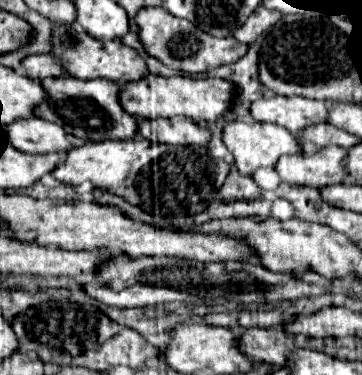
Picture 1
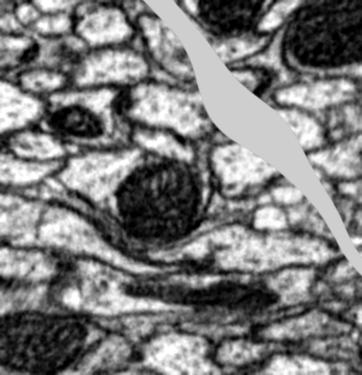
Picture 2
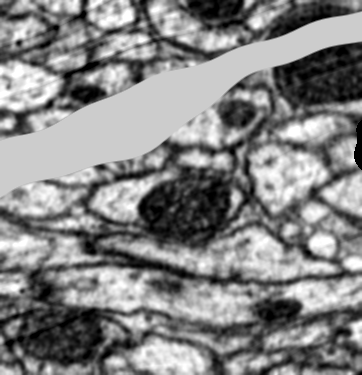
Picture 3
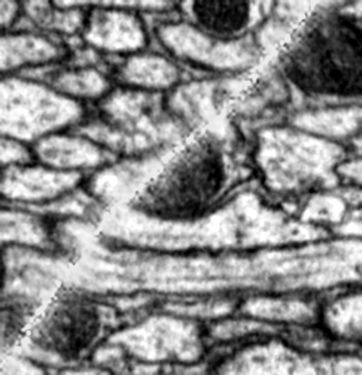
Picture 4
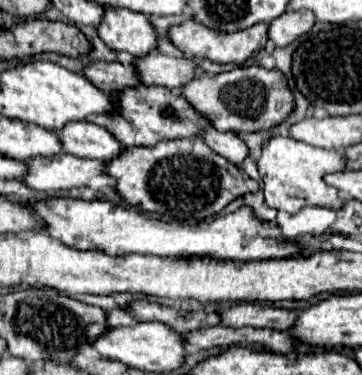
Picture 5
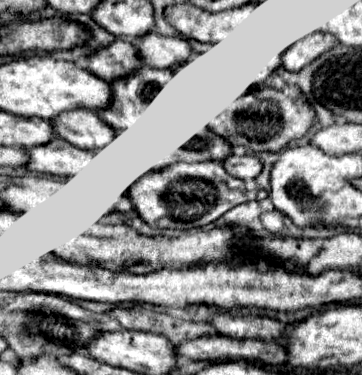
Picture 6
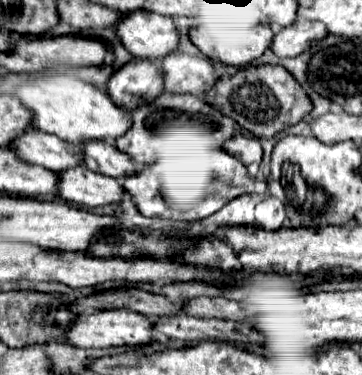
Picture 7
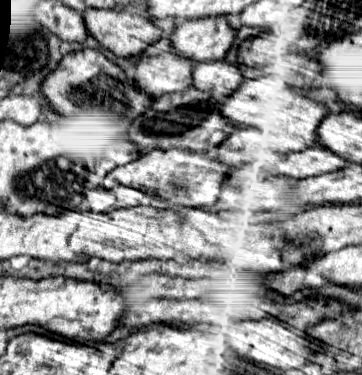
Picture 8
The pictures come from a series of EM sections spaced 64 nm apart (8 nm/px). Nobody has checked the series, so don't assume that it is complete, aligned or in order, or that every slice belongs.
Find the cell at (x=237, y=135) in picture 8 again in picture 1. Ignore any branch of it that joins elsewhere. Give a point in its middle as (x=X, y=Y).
(x=31, y=136)

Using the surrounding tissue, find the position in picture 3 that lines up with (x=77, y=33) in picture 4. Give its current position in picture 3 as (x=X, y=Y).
(x=83, y=16)

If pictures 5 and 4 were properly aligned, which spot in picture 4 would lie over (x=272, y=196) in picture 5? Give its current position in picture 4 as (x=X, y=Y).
(x=278, y=185)

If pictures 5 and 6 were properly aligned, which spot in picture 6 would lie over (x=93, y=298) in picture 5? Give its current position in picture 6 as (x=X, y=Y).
(x=101, y=309)

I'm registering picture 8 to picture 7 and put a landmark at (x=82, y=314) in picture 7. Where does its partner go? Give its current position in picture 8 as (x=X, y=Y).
(x=278, y=332)

